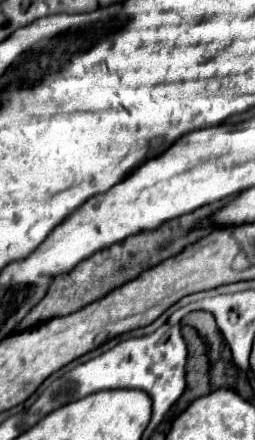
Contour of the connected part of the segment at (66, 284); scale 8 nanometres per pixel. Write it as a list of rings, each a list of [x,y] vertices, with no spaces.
[[[226,198],[226,200],[220,200],[216,204],[208,204],[204,208],[198,208],[186,216],[180,216],[180,218],[174,218],[174,220],[168,220],[164,222],[160,228],[156,230],[148,230],[148,232],[140,232],[140,234],[134,234],[126,240],[122,240],[120,244],[114,244],[112,248],[104,248],[96,254],[92,254],[90,258],[86,258],[84,262],[80,262],[72,272],[64,274],[64,276],[56,276],[52,280],[52,286],[50,286],[50,294],[46,294],[46,298],[26,316],[26,320],[22,322],[22,330],[24,328],[30,328],[30,326],[36,326],[44,320],[50,320],[54,316],[62,316],[62,314],[72,314],[76,310],[76,302],[84,302],[84,290],[86,292],[92,292],[92,302],[94,300],[100,300],[104,294],[112,292],[116,286],[122,286],[126,284],[128,280],[134,280],[142,270],[150,268],[150,266],[156,266],[160,260],[166,260],[170,258],[172,254],[178,254],[184,246],[196,242],[198,238],[202,238],[204,234],[208,234],[210,230],[202,230],[202,232],[194,232],[194,224],[198,220],[202,220],[206,214],[218,210],[220,206],[224,206],[226,202],[230,202],[232,198]]]

